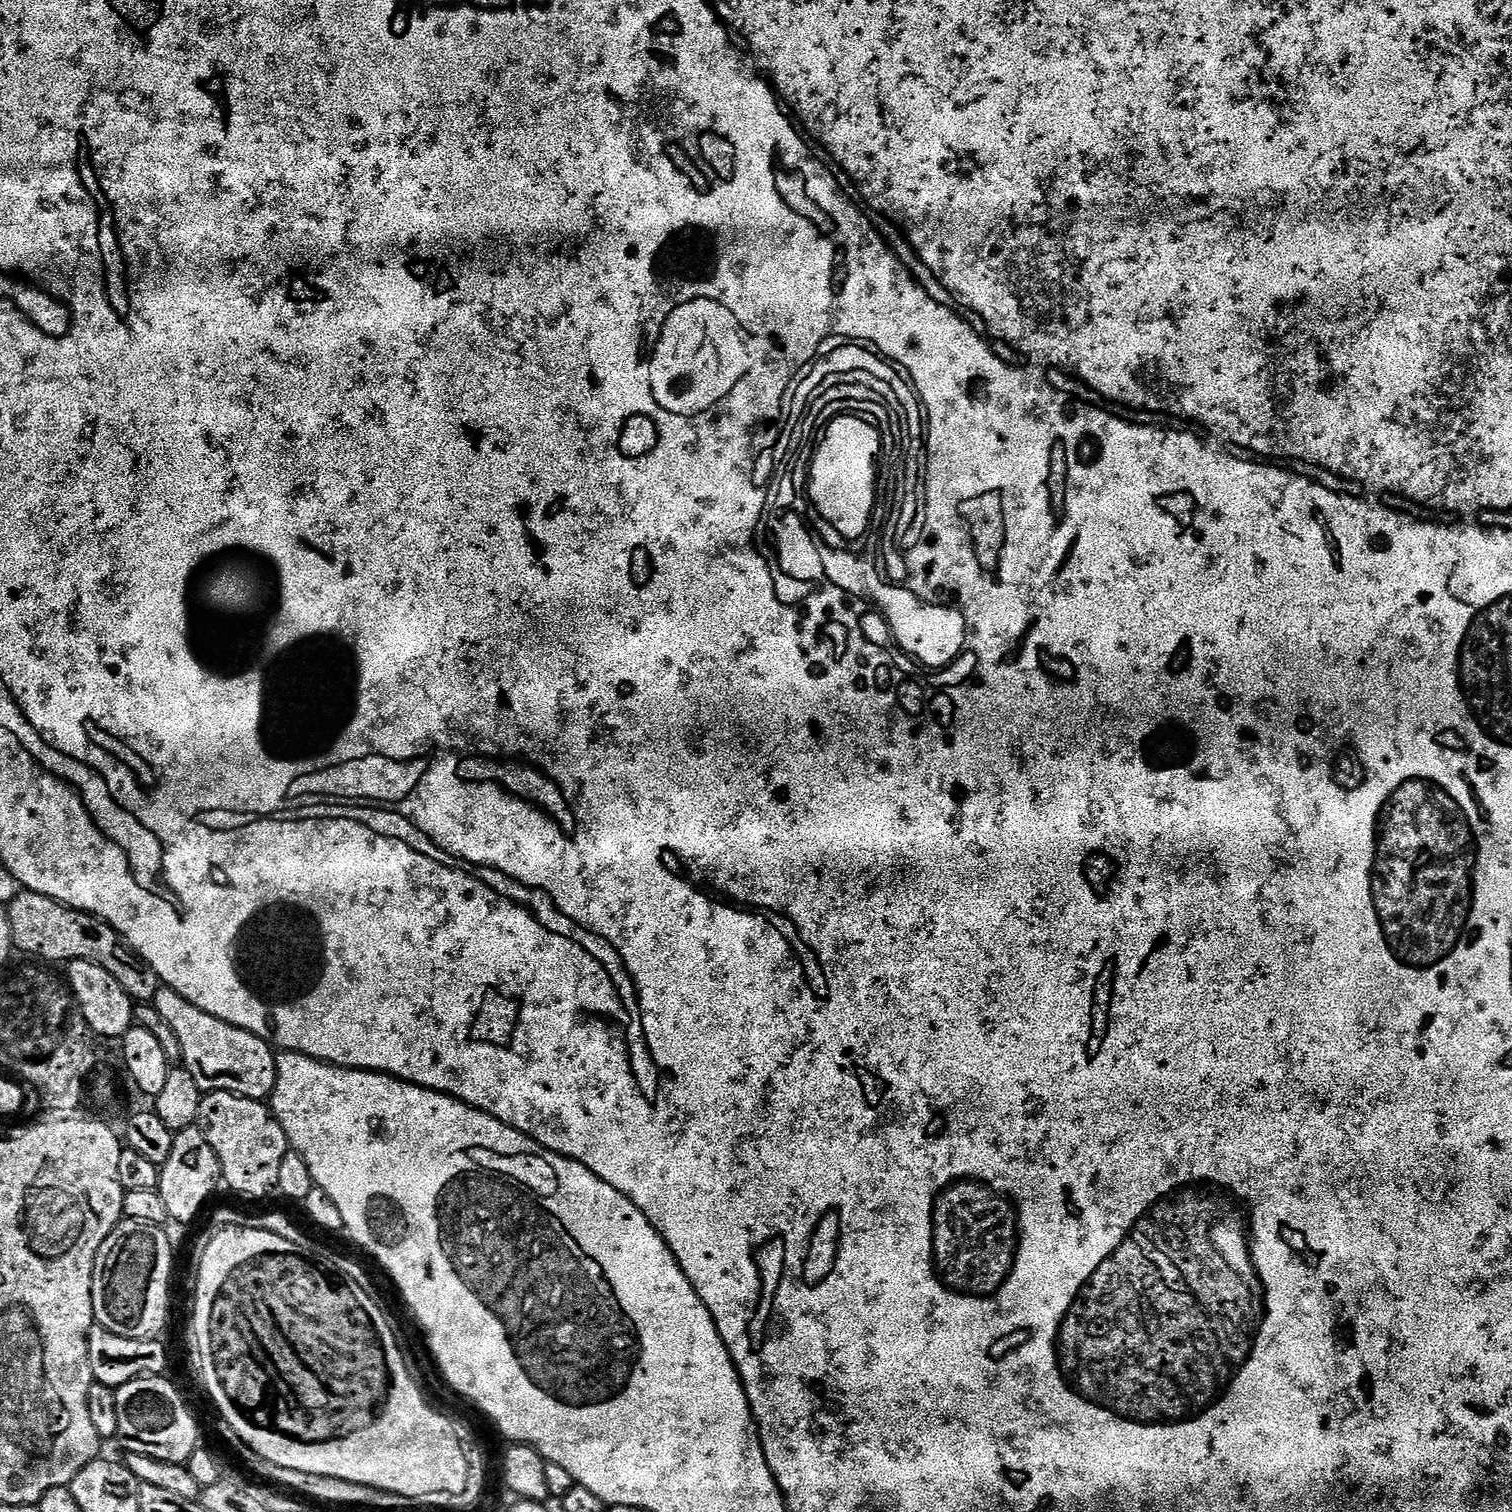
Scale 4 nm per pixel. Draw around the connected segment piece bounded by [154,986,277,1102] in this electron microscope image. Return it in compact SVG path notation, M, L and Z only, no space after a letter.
M167 986L160 987L154 1003L158 1014L162 1014L162 1018L170 1022L174 1034L178 1034L178 1042L182 1042L183 1067L194 1074L194 1082L198 1082L201 1092L229 1092L261 1102L271 1097L276 1085L277 1058L272 1045L225 1020L206 1014Z

